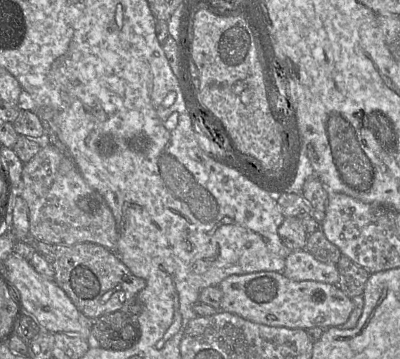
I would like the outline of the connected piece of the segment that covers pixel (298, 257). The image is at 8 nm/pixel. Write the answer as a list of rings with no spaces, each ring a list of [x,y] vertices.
[[[306,249],[290,251],[282,273],[295,281],[313,280],[335,285],[338,285],[339,281],[339,272],[335,264],[317,260]]]

